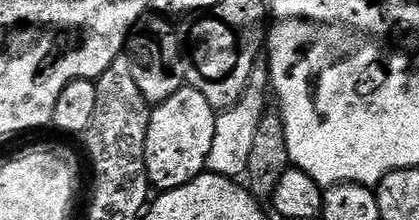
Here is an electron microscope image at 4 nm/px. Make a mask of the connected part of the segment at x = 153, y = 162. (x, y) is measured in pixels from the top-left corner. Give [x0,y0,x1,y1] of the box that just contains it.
[146,86,217,192]

